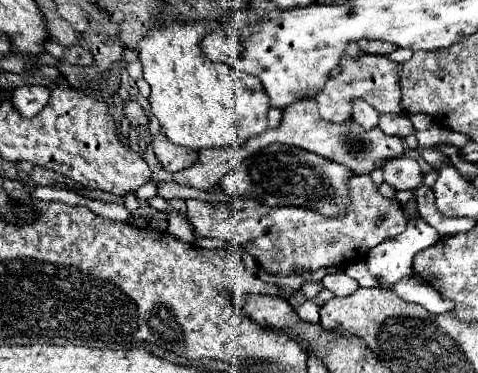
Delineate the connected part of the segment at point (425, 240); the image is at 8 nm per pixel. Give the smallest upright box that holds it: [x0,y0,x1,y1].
[365,216,439,286]

